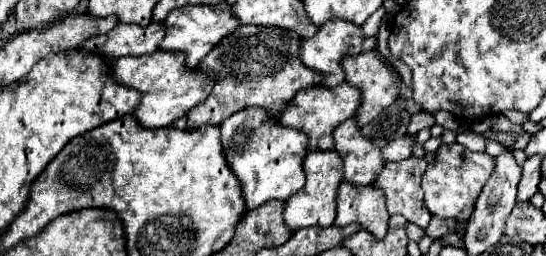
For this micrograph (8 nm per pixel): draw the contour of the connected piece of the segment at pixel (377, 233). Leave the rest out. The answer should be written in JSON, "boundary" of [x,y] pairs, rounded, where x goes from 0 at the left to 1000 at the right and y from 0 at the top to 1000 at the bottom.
{"boundary":[[[623,715],[619,730],[619,832],[615,887],[634,887],[641,871],[663,879],[663,895],[678,902],[689,934],[700,934],[711,910],[711,824],[707,777],[692,738],[678,730],[648,730]]]}

